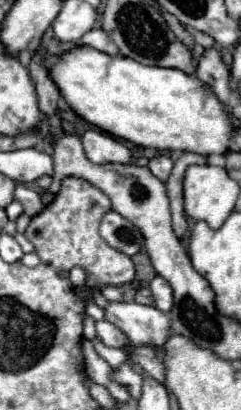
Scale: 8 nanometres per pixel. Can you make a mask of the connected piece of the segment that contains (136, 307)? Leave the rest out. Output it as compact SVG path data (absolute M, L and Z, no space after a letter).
M110 302L106 320L116 324L132 346L164 346L172 336L170 320L164 312L136 302Z

